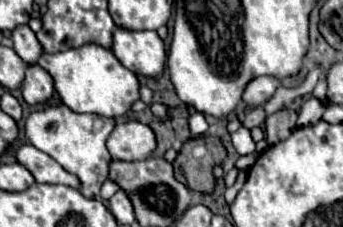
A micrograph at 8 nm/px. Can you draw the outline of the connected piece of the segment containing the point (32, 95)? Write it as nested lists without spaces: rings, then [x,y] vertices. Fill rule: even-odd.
[[[31,65],[31,67],[27,67],[21,91],[23,91],[23,99],[29,105],[37,105],[37,103],[43,103],[45,99],[49,99],[55,89],[53,89],[53,81],[51,81],[49,73],[45,69],[41,69],[39,65]]]

